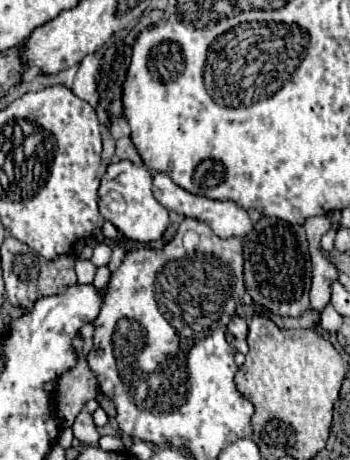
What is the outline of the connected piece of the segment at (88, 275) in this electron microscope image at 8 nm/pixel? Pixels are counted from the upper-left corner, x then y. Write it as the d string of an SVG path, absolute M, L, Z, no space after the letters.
M78 259L76 261L76 277L78 277L78 283L92 283L94 273L96 273L96 265L92 261L86 261L86 259Z

